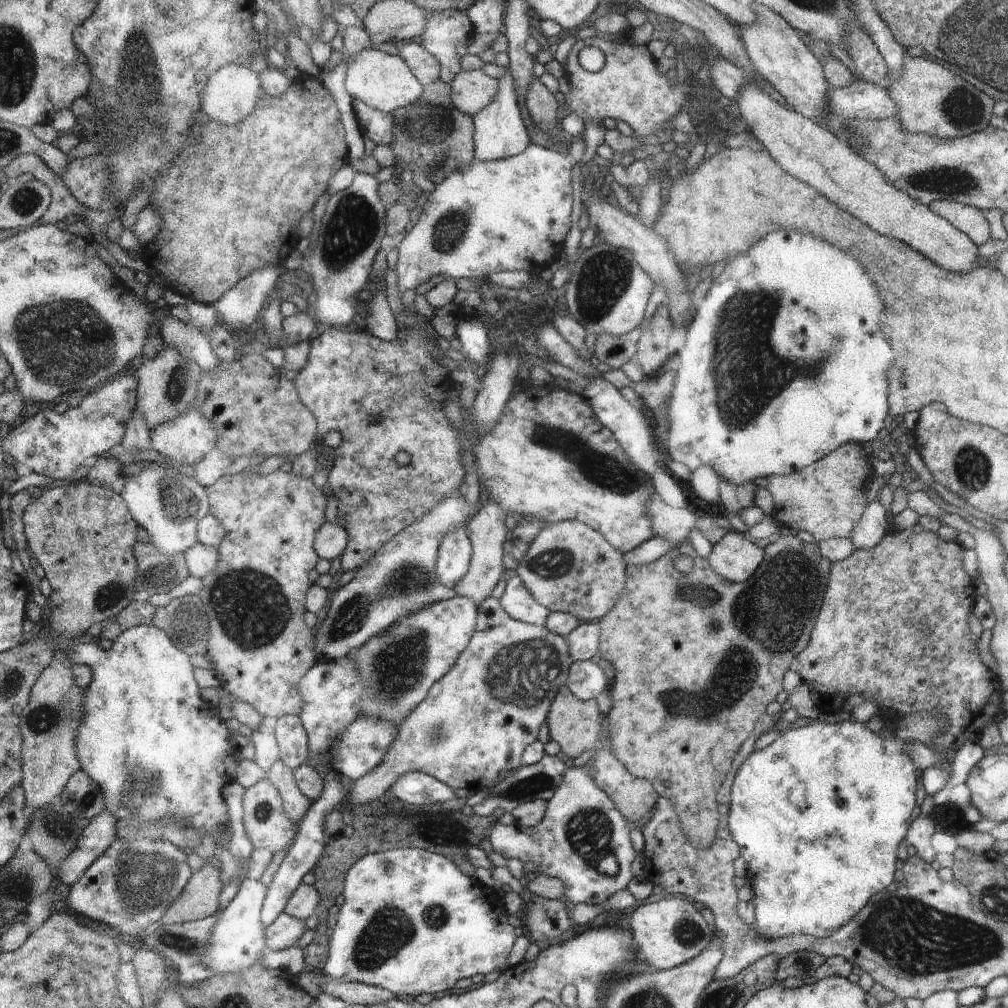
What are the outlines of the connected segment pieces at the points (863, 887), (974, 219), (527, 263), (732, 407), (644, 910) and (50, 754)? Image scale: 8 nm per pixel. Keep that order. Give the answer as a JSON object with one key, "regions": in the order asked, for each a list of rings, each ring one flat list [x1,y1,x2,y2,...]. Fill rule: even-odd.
{"regions":[[[852,716,849,720,840,720,834,724,816,720,804,728,786,729,778,740,762,750,754,750,743,761,733,779,730,794,730,811,728,828,732,839,740,846,740,856,748,864,746,878,754,890,755,920,751,928,766,939,786,937,789,935,811,935,825,938,849,923,866,904,880,892,886,892,894,880,898,880,898,852,902,852,910,826,914,822,914,812,919,814,918,788,922,788,922,770,918,770,906,751,906,744,898,736,882,738,878,733,868,729,866,723,856,722]],[[942,200,928,206,936,216,948,220,957,230,964,232,974,245,980,246,992,240,989,223,979,209]],[[530,142,520,155,490,161,474,160,474,165,466,164,466,167,458,168,458,171,442,180,441,184,436,184,418,222,404,236,398,249,395,272,398,275,399,296,417,289,433,276,475,278,482,283,491,273,524,270,534,275,534,270,542,270,548,264,557,262,572,222,574,196,570,186,570,168,581,157,580,153,562,154]],[[797,229,780,230,760,238,749,246,748,251,729,258,722,274,711,282,702,305,695,310,688,324,686,345,678,352,680,368,670,401,667,403,670,432,668,432,668,452,674,462,686,464,690,472,710,464,720,477,733,484,760,484,773,475,786,475,792,470,803,470,810,464,825,459,830,452,837,451,843,443,857,443,870,447,884,429,889,414,888,368,894,364,896,354,888,338,880,330,880,320,884,316,884,300,876,284,868,278,861,263,845,251,829,244,822,237,813,236]],[[683,897,658,900,652,904,638,906,634,910,634,914,630,916,629,930,633,934,636,950,644,966,652,966,656,971,672,969,698,957,709,947,714,938,714,929,706,923,705,917,694,908,690,900,687,901]],[[56,660,42,674,33,689,31,704,22,716,22,731,25,735,26,780,23,787,27,793,29,810,42,809,62,798,68,784,83,770,79,756,78,738,87,716,86,702,89,687,82,687,75,674,74,663,64,664]]]}

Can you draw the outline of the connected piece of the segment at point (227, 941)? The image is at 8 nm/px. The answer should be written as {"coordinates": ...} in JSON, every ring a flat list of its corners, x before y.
{"coordinates":[[245,879,234,901,221,911,220,921,215,925,209,946,201,958,201,962,216,975,240,973,261,959,290,976,299,977,305,972,302,949,294,944,280,951,272,951,264,940,265,926,261,920,261,912,264,909,266,892,267,888,261,881]]}

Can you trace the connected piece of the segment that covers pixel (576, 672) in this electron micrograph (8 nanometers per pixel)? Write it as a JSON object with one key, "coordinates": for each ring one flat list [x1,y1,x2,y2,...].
{"coordinates":[[597,659,574,661,569,672,568,683,565,686,572,690,578,699,596,700,598,695,610,686,604,670,600,668]]}

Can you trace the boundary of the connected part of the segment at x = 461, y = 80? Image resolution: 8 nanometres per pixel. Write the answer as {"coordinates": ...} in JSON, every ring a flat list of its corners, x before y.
{"coordinates":[[462,70,449,86,453,105,466,115,479,114,498,96,497,80,481,70]]}

